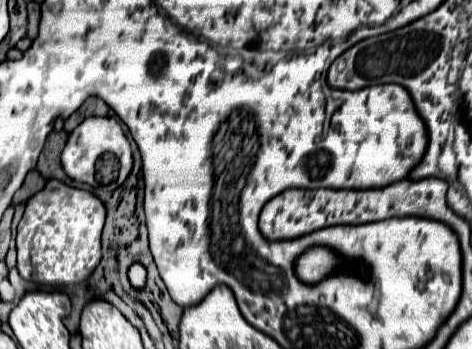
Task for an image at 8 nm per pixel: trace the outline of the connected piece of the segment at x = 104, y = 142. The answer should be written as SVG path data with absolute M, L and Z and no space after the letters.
M87 117L69 135L67 145L65 145L63 153L61 153L61 165L63 165L63 171L73 181L81 181L81 183L87 183L91 187L99 187L103 181L101 181L101 175L97 175L97 161L103 155L105 155L105 163L103 163L101 171L105 175L105 189L113 191L131 173L131 167L133 167L131 145L129 145L121 125L119 125L119 121L115 117Z

